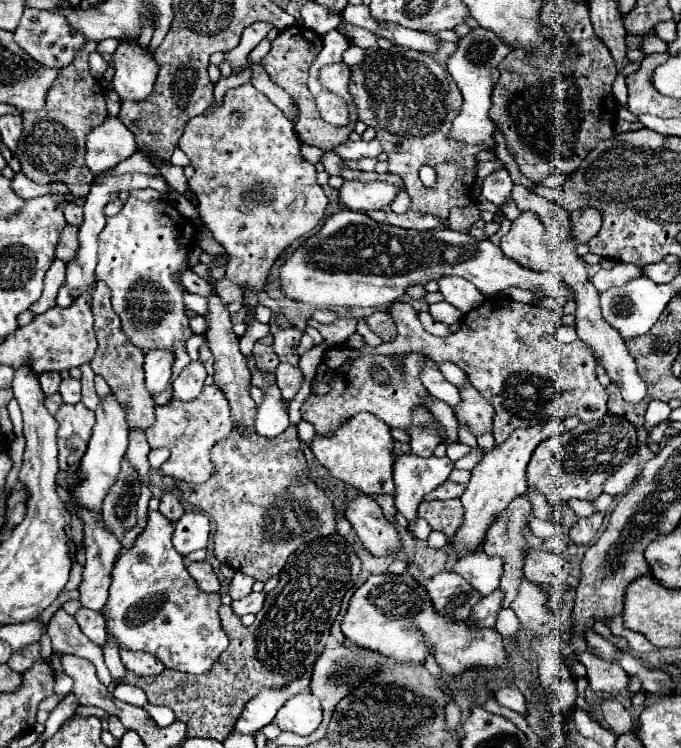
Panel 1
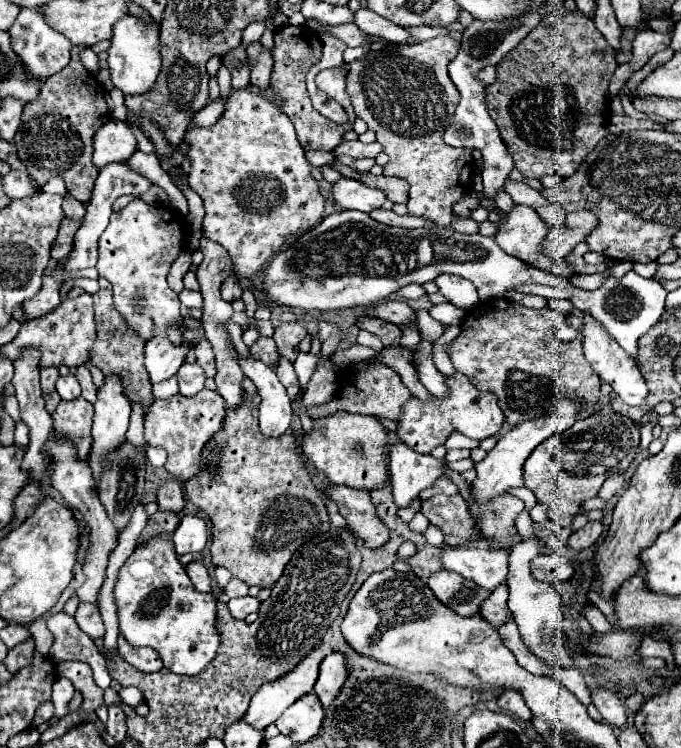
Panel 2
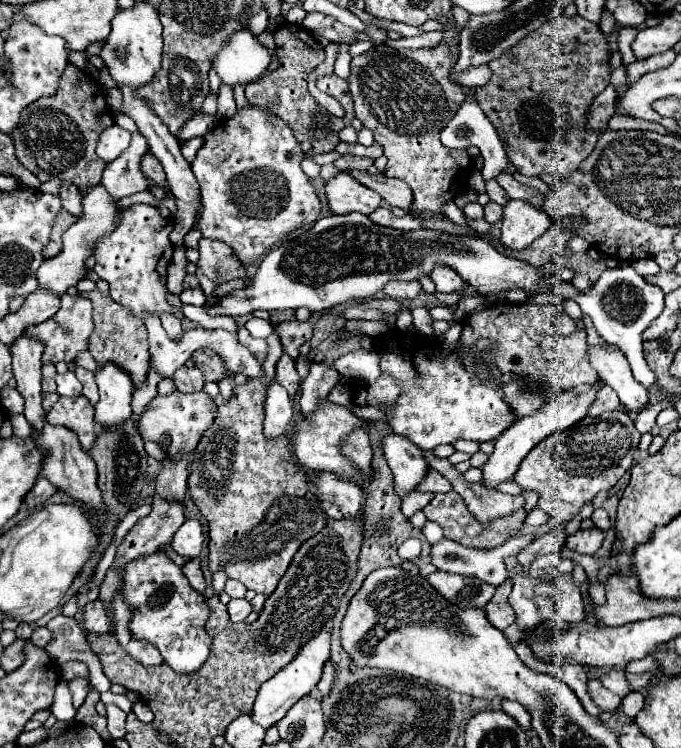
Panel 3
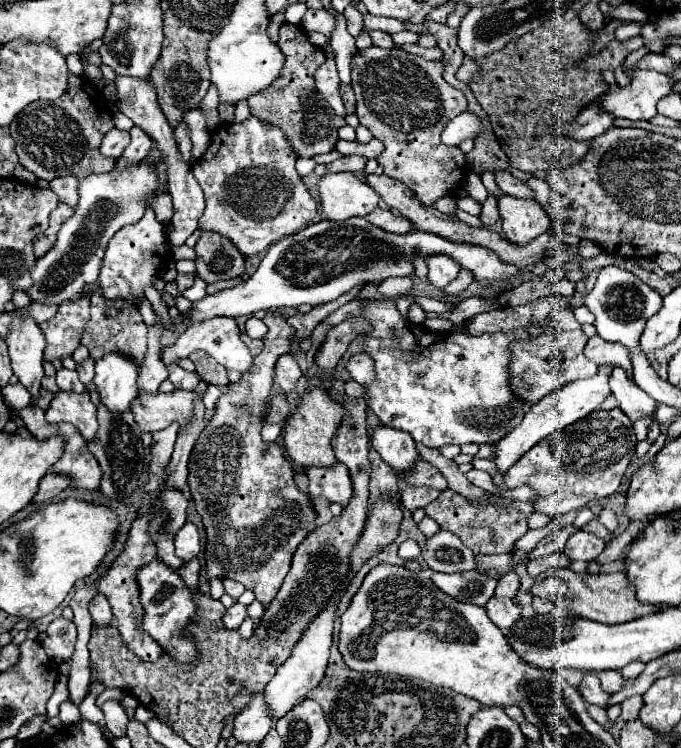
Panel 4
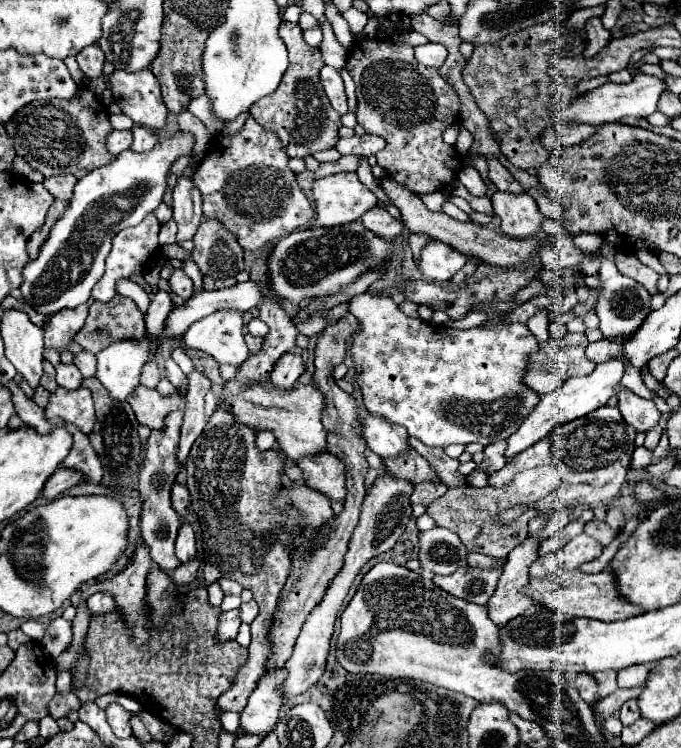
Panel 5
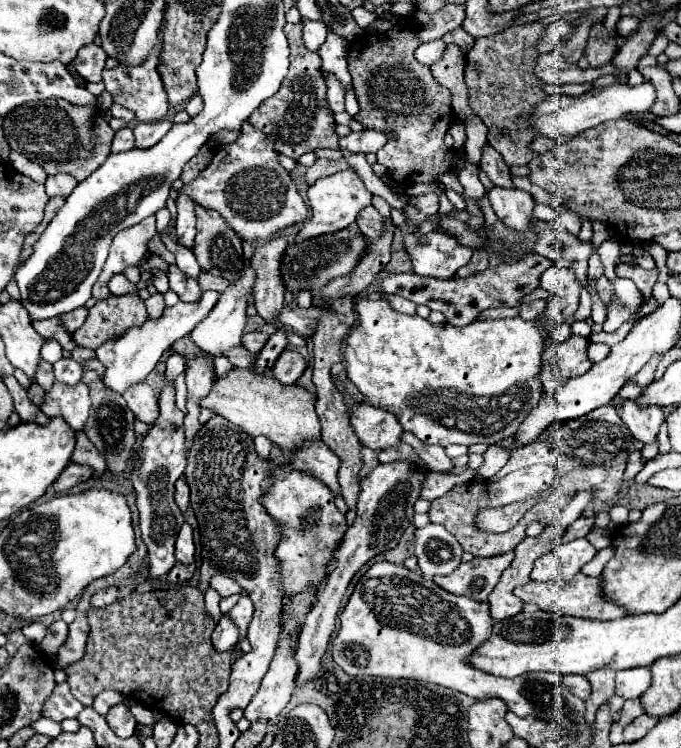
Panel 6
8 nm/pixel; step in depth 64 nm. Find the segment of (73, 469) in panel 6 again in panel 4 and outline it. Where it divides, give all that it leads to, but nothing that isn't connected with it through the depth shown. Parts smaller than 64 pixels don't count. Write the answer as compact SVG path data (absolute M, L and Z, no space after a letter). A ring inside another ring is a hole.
M48 472L48 474L40 480L40 486L38 486L38 492L36 492L34 498L32 498L32 504L42 504L42 502L52 500L52 498L58 496L68 484L70 484L68 478L64 478L64 476L54 476L52 472Z

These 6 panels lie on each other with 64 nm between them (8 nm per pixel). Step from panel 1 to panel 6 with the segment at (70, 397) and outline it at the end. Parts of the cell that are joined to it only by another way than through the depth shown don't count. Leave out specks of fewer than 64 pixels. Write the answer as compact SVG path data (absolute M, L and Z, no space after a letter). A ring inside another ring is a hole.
M58 360L54 364L54 374L56 374L56 382L62 382L62 384L68 384L68 386L74 386L80 382L82 378L82 368L78 362L74 360Z

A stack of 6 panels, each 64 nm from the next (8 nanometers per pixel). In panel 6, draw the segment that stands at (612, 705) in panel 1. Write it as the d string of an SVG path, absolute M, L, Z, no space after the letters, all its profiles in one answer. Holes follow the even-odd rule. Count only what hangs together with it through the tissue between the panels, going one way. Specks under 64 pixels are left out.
M572 674L572 676L564 676L564 682L566 686L570 688L570 692L582 700L588 700L590 694L592 694L592 686L590 682L586 680L586 676L580 676L580 674Z

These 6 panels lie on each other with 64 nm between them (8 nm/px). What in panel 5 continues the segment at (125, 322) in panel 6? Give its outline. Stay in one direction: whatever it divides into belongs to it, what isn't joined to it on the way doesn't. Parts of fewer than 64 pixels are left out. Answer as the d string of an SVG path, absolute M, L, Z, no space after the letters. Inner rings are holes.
M116 296L116 298L112 298L110 302L94 300L94 302L90 304L90 314L88 314L88 318L86 318L86 324L84 324L84 328L76 334L74 340L76 340L86 352L98 354L98 352L104 350L106 346L110 346L110 344L114 344L114 342L120 342L120 340L144 340L144 334L146 334L144 316L142 316L142 312L138 310L138 306L136 306L130 298Z

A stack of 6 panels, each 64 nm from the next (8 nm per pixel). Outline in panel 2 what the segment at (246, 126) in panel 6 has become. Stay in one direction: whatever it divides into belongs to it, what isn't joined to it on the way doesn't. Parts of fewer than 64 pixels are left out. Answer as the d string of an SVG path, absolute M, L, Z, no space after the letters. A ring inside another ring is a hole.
M250 88L232 90L218 122L206 128L188 128L184 140L188 142L188 158L192 164L188 184L200 194L206 210L202 230L210 240L228 250L234 278L254 278L284 248L288 238L300 236L322 222L326 200L320 194L318 182L312 178L312 164L304 158L296 130L286 114L258 92Z

